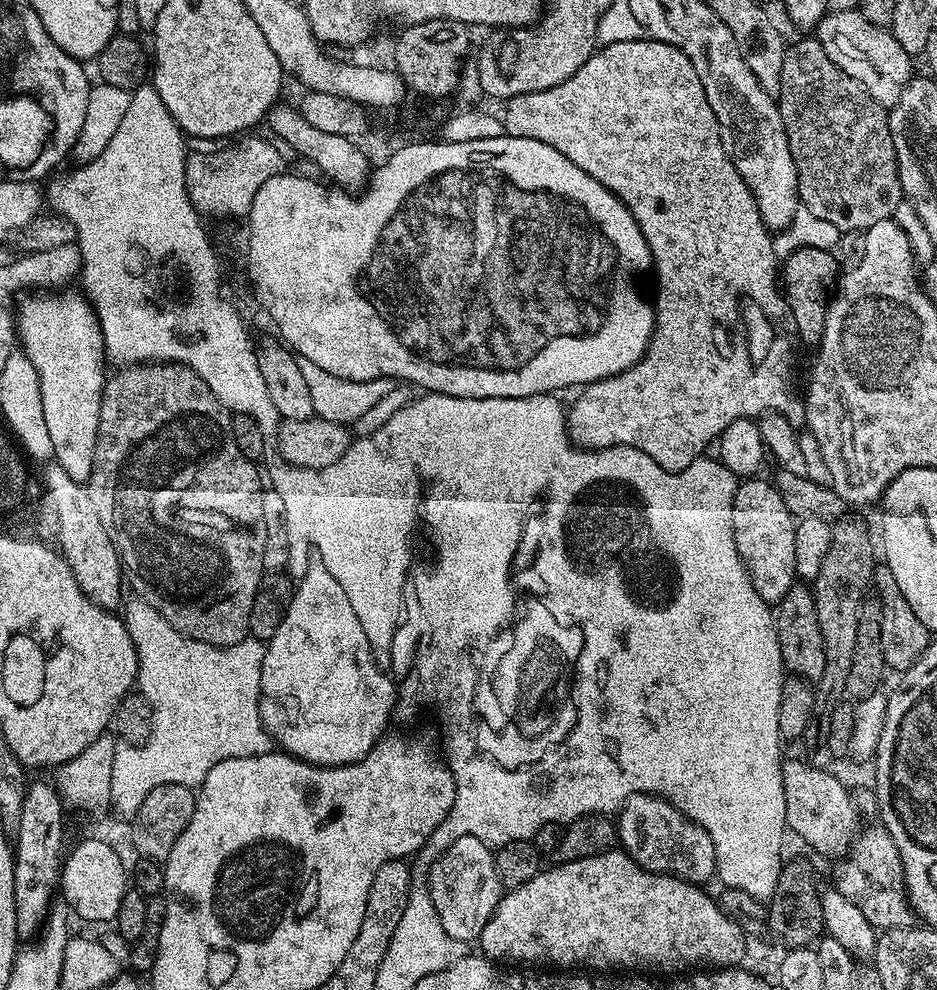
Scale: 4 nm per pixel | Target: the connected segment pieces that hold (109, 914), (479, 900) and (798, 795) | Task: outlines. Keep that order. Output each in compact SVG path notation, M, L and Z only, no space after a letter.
M84 840L73 846L69 856L67 853L63 857L59 891L62 893L62 900L64 896L63 903L73 913L76 911L82 919L115 921L118 906L122 906L126 891L126 864L124 868L119 854L106 841Z
M463 836L433 860L427 872L428 893L446 934L455 940L479 941L486 922L490 922L494 910L500 905L502 895L493 849L478 842L478 838Z
M785 759L782 770L782 790L786 798L787 831L805 840L820 856L847 857L858 835L856 801L853 793L832 772L811 768L800 760Z

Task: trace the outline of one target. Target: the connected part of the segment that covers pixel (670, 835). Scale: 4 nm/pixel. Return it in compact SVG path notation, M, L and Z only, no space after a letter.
M646 792L628 797L624 807L619 809L616 830L619 847L647 872L676 876L679 880L701 886L716 876L714 842L710 842L710 834L693 820L687 820L669 800Z

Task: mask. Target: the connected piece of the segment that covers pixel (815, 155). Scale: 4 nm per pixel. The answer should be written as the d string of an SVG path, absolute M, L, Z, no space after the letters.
M796 40L787 45L782 58L780 75L780 117L790 142L790 158L794 158L794 170L798 170L798 194L800 203L810 214L838 226L841 233L867 232L874 222L893 219L900 205L900 175L894 150L894 138L890 134L889 109L879 104L857 80L850 78L822 50L819 40Z

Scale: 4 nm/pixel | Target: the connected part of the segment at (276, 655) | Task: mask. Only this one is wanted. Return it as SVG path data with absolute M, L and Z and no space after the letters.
M319 562L309 563L304 569L303 576L299 577L296 584L296 593L292 595L290 610L286 610L286 618L282 618L282 626L266 642L264 657L262 658L262 678L260 679L260 717L264 723L264 728L272 735L273 741L289 756L296 756L299 760L304 760L307 764L319 764L326 768L337 768L343 764L353 764L366 754L370 754L372 747L385 735L388 723L384 721L387 713L387 705L384 700L371 702L369 699L375 688L381 687L379 678L380 671L376 668L376 659L372 655L372 643L366 638L366 630L362 630L362 622L358 622L358 614L354 614L354 606L350 606L350 598L346 598L346 593L342 586L338 586L338 581L326 566Z

